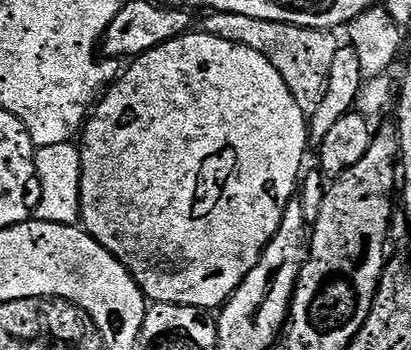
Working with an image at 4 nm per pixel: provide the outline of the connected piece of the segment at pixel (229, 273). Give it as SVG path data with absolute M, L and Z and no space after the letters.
M204 32L182 34L180 38L165 42L159 48L132 59L128 66L129 71L126 74L124 71L104 91L83 127L85 142L80 143L81 222L99 245L107 248L107 252L114 254L125 265L150 303L183 304L200 310L216 311L225 305L247 272L255 266L271 236L277 231L287 204L294 199L295 180L302 177L306 165L305 149L311 146L307 112L296 106L291 88L283 84L283 76L279 76L275 64L271 64L267 56L240 46L238 42L219 40Z

